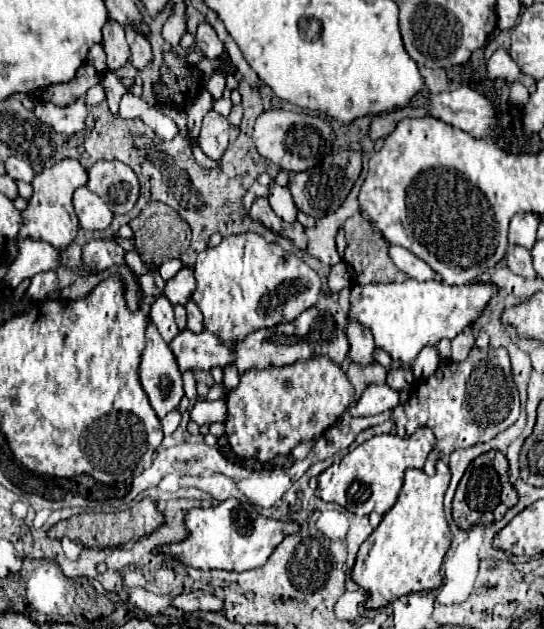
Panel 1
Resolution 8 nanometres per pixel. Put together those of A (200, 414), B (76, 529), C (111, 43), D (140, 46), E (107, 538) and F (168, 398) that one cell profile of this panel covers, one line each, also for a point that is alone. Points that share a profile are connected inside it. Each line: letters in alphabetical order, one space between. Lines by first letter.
A
B E
C
D
F

